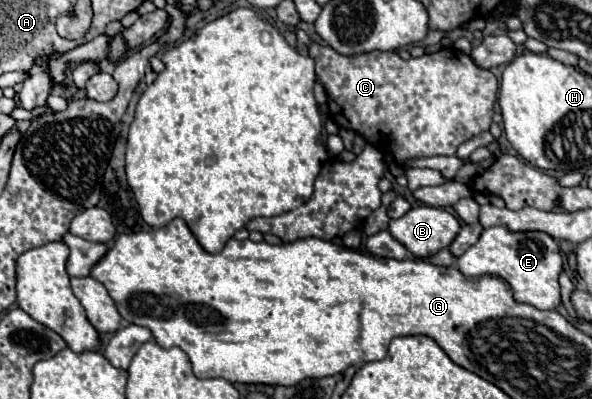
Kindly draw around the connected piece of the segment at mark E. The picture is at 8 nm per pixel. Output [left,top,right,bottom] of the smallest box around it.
[456,226,562,310]

